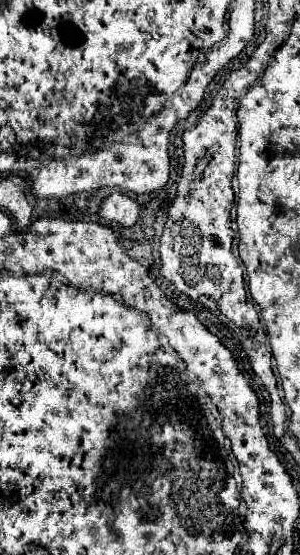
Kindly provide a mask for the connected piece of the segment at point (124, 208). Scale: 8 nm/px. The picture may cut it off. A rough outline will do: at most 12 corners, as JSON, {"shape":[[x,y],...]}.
{"shape":[[124,193],[108,195],[98,209],[106,221],[132,227],[140,207]]}

